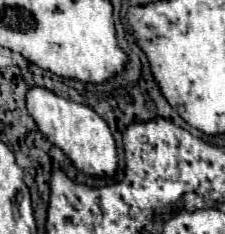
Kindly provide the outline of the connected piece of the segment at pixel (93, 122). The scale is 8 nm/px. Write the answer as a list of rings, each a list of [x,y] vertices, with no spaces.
[[[33,87],[27,93],[27,109],[29,109],[29,115],[35,119],[37,127],[41,129],[41,133],[71,159],[75,169],[79,169],[85,175],[103,177],[103,179],[113,177],[117,173],[115,139],[107,123],[91,107],[77,105],[69,99],[57,97],[47,89]]]

